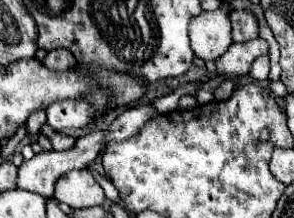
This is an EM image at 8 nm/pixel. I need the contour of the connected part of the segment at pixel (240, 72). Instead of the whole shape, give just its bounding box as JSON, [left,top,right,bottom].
[216,38,268,98]

